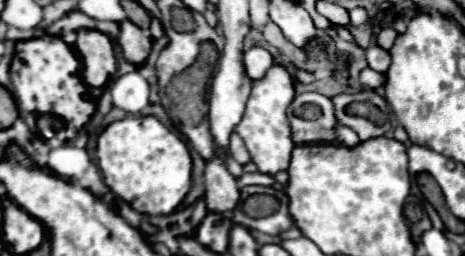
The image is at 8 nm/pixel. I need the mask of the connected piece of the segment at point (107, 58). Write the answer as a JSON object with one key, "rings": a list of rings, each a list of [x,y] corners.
{"rings":[[[79,29],[75,49],[83,61],[83,79],[91,87],[105,87],[117,73],[111,39],[101,31]]]}

